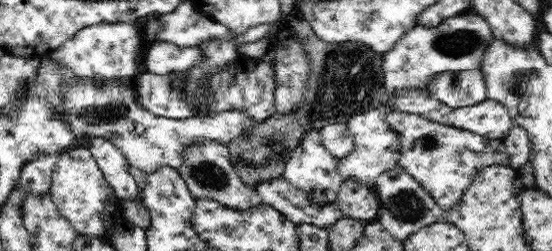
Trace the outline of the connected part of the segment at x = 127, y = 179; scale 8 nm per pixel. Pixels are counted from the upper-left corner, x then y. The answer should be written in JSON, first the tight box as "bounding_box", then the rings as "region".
{"bounding_box":[85,137,143,203],"region":[[[95,137],[91,146],[85,147],[92,152],[105,180],[121,200],[137,199],[142,203],[143,197],[140,197],[141,193],[139,193],[142,190],[137,187],[133,175],[128,171],[129,161],[117,146],[103,137]]]}

